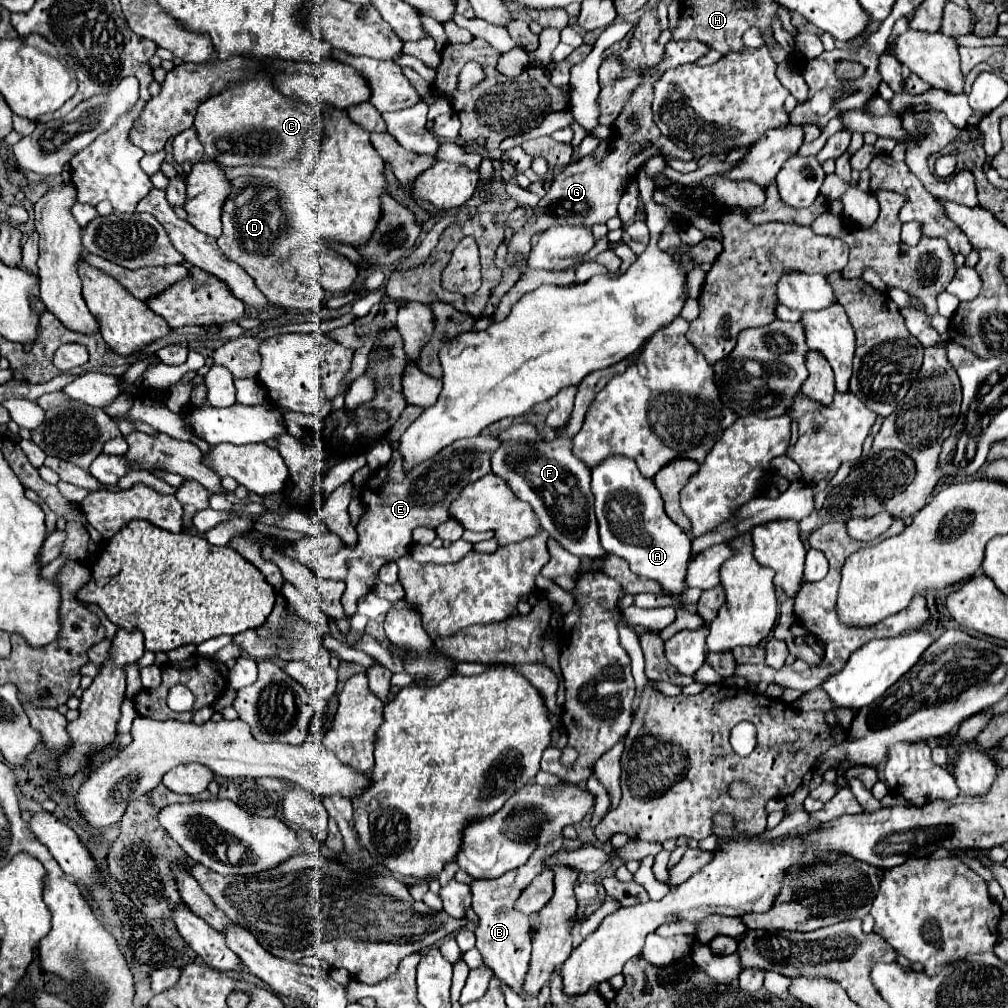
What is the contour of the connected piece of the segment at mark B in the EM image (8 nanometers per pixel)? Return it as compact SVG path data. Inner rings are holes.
M557 837L553 843L539 847L531 859L521 865L519 869L504 873L499 879L473 879L471 881L471 895L473 895L473 911L479 917L479 925L475 929L477 937L477 949L483 955L483 963L493 969L493 973L519 997L525 999L523 993L523 981L529 971L529 951L531 951L531 935L529 935L529 917L513 911L513 903L519 897L521 889L527 887L533 877L537 877L543 871L545 859L557 851L563 843L563 837Z

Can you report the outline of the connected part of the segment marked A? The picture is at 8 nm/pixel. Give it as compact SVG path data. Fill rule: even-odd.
M611 455L591 469L591 491L595 495L603 549L625 559L633 573L659 581L667 593L679 597L687 589L685 577L691 559L691 539L665 515L663 499L653 479L645 479L633 459Z

